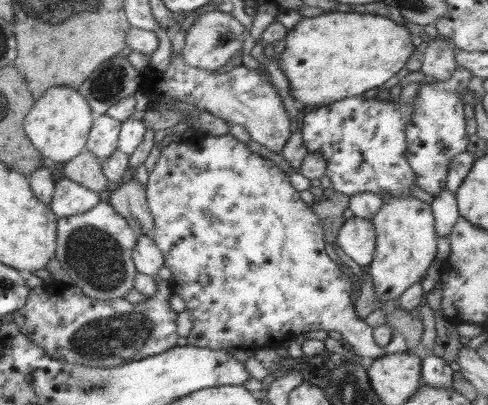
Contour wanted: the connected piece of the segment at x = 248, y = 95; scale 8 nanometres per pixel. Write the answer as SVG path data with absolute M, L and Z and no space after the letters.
M182 54L170 55L169 67L165 71L151 71L146 67L147 77L141 85L153 101L172 99L180 103L190 103L197 109L203 109L227 123L241 125L249 132L251 140L265 146L269 151L281 153L285 143L289 141L291 122L284 110L281 96L262 71L247 66L235 66L225 73L199 70L191 67Z

